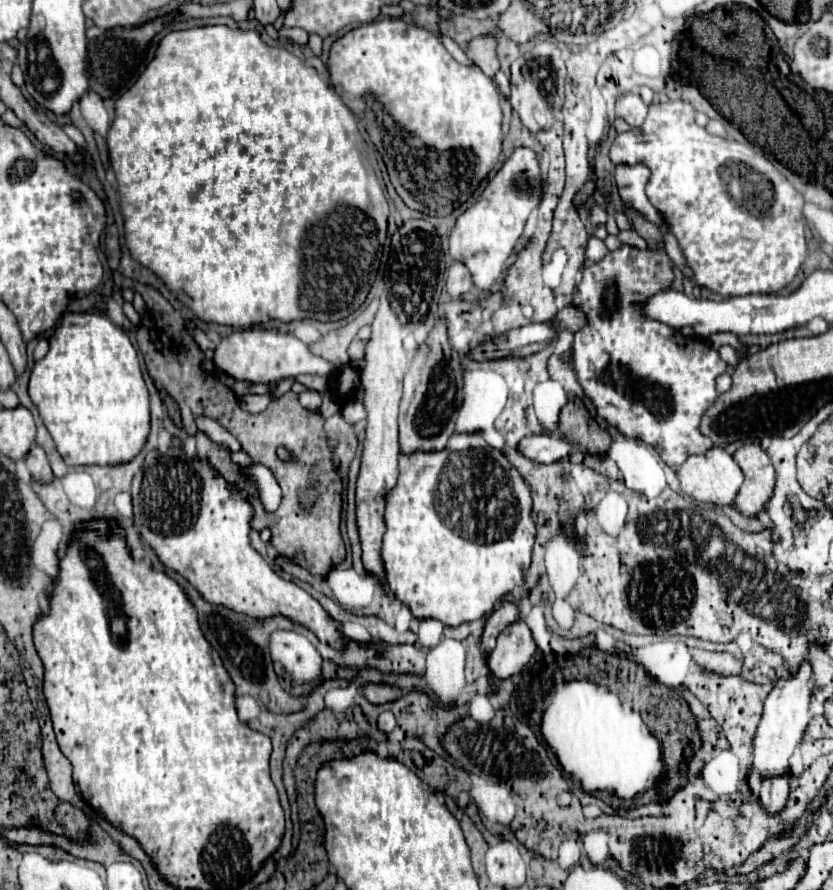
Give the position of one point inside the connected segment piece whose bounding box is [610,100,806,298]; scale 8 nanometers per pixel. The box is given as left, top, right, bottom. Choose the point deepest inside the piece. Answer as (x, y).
(732, 252)

